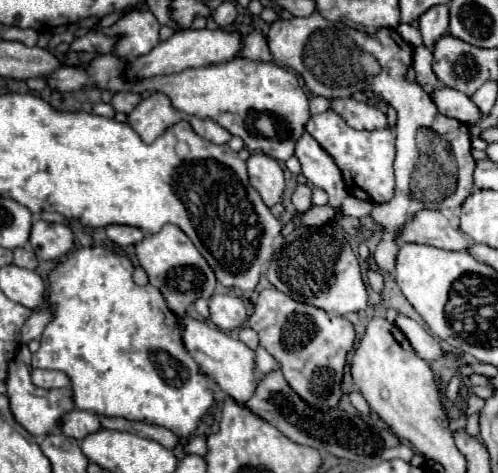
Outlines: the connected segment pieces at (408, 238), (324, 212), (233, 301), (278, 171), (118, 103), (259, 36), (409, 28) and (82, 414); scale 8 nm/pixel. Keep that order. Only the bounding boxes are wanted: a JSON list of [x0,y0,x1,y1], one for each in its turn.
[[398,210,470,250],[302,206,334,226],[210,294,248,332],[246,152,284,206],[112,92,140,114],[240,28,272,62],[396,23,423,48],[60,408,100,440]]

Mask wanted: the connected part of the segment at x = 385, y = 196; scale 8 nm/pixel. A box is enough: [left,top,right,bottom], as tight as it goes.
[306,110,396,204]

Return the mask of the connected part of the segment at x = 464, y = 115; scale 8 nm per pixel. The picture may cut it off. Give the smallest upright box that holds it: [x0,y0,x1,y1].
[432,88,482,126]

